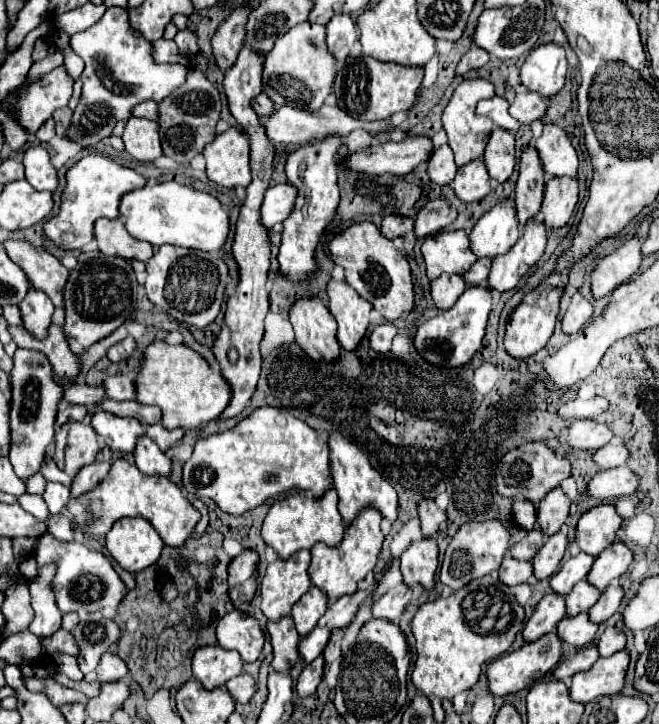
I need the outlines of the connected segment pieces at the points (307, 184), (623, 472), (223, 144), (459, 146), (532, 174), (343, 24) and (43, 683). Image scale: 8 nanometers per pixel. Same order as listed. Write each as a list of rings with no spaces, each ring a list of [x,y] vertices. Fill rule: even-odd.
[[[328,135],[322,141],[308,143],[294,153],[288,155],[286,159],[286,177],[288,183],[296,187],[296,203],[290,213],[290,217],[284,221],[284,233],[282,233],[282,245],[278,253],[280,269],[284,277],[288,277],[294,283],[306,283],[308,277],[312,275],[316,261],[314,261],[314,251],[320,241],[320,235],[324,233],[326,225],[334,219],[336,207],[340,201],[338,193],[338,163],[336,163],[336,153],[344,139],[340,135]],[[300,163],[306,163],[306,169],[300,169]]]
[[[622,465],[616,469],[598,471],[586,485],[586,493],[598,501],[606,501],[614,497],[628,497],[636,491],[636,487],[638,477],[626,465]]]
[[[230,127],[204,147],[206,175],[222,187],[250,183],[250,141],[238,127]]]
[[[466,79],[466,81],[462,81],[456,87],[456,91],[454,91],[450,103],[448,103],[448,107],[444,109],[442,123],[444,123],[444,129],[448,133],[448,145],[454,151],[458,167],[462,167],[464,163],[470,163],[472,159],[478,159],[478,157],[484,155],[484,147],[486,147],[486,143],[490,139],[494,123],[488,117],[476,115],[476,105],[478,105],[478,101],[490,99],[490,97],[494,97],[494,85],[490,81],[484,81],[484,79]]]
[[[526,147],[522,153],[520,177],[516,183],[516,217],[520,227],[524,227],[530,219],[534,219],[540,213],[542,197],[544,197],[544,171],[540,171],[540,159],[536,159],[536,151],[532,151],[532,147]]]
[[[334,15],[326,23],[326,29],[328,29],[326,35],[328,49],[336,55],[338,63],[342,63],[348,57],[352,43],[356,41],[356,29],[352,29],[350,15]]]
[[[28,677],[24,681],[24,685],[28,691],[44,691],[56,707],[62,707],[64,703],[86,703],[88,701],[88,697],[84,693],[80,693],[76,689],[68,689],[60,683],[56,683],[52,677],[44,677],[44,679]]]

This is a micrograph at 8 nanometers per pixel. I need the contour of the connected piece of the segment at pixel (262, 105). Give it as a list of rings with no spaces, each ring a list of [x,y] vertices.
[[[260,93],[258,97],[252,99],[252,109],[258,113],[258,115],[268,115],[268,111],[272,111],[274,103],[270,101],[270,97],[266,93]]]

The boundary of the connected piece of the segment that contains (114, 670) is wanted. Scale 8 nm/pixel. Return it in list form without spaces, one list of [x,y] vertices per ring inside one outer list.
[[[104,653],[98,667],[96,667],[96,671],[94,671],[94,675],[87,675],[85,678],[89,682],[104,683],[104,681],[118,681],[126,675],[128,675],[126,663],[116,653]]]

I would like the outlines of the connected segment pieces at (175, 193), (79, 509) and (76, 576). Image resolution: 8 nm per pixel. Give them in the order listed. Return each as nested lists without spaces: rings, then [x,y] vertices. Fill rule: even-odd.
[[[164,181],[158,185],[146,185],[138,191],[130,191],[122,199],[120,215],[134,239],[148,241],[154,247],[176,245],[212,253],[224,247],[230,229],[228,213],[222,209],[214,195],[188,185],[180,185],[176,181]]]
[[[126,459],[112,461],[108,475],[98,483],[98,487],[70,499],[64,509],[72,515],[76,539],[80,539],[84,533],[100,539],[106,537],[112,525],[122,517],[144,517],[152,523],[160,539],[170,547],[180,547],[192,535],[194,525],[200,519],[200,513],[182,497],[182,491],[170,479],[144,475]]]
[[[44,533],[38,537],[34,557],[36,557],[38,569],[42,569],[44,565],[50,565],[50,563],[56,565],[56,575],[52,579],[52,591],[56,597],[56,605],[62,613],[100,611],[102,607],[116,609],[126,593],[126,587],[120,581],[118,573],[112,569],[110,561],[100,551],[90,551],[82,543],[58,541],[50,533]]]

